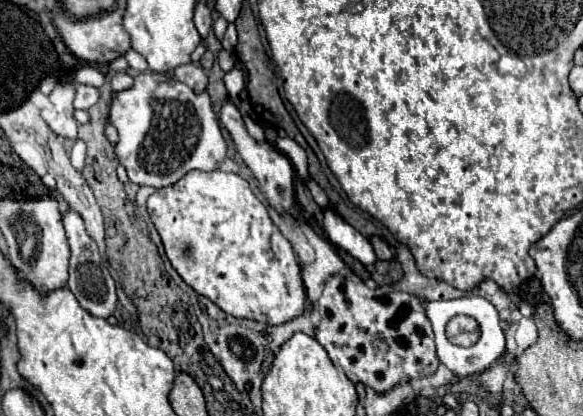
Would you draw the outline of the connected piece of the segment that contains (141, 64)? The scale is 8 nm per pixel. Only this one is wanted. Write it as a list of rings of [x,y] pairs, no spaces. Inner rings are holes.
[[[128,50],[128,52],[124,54],[124,58],[128,60],[128,64],[130,64],[130,68],[132,68],[134,72],[144,72],[144,70],[148,68],[146,58],[142,58],[142,54],[138,54],[138,52],[134,52],[134,50]]]

